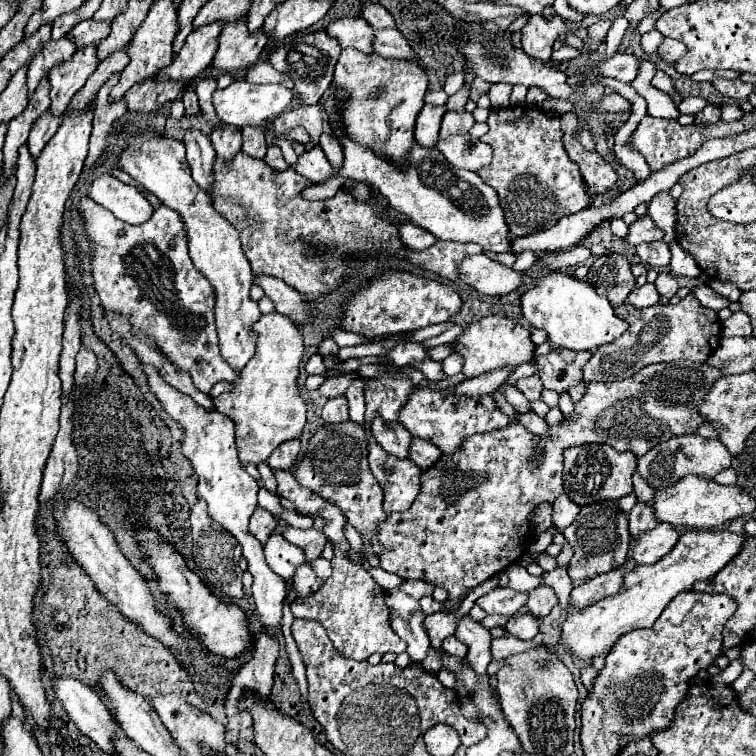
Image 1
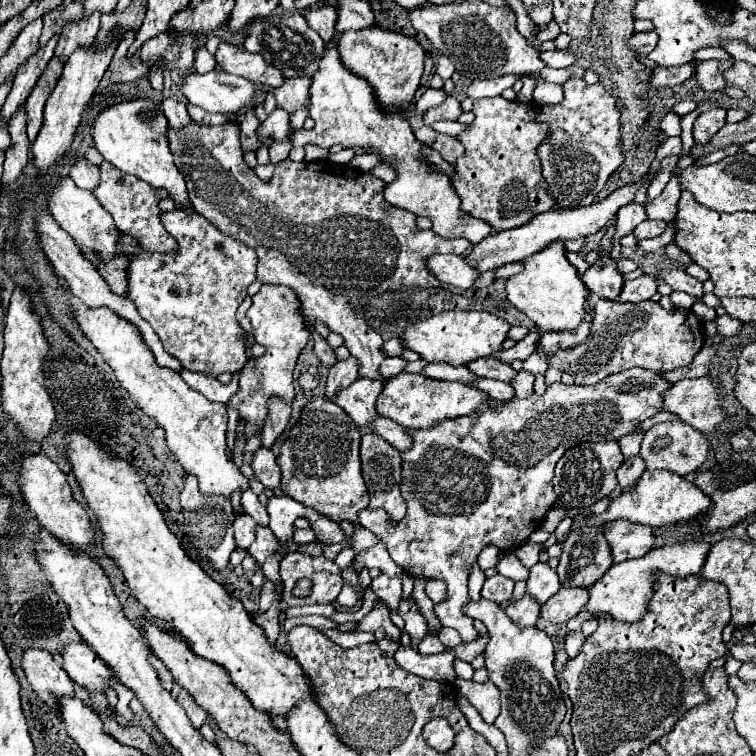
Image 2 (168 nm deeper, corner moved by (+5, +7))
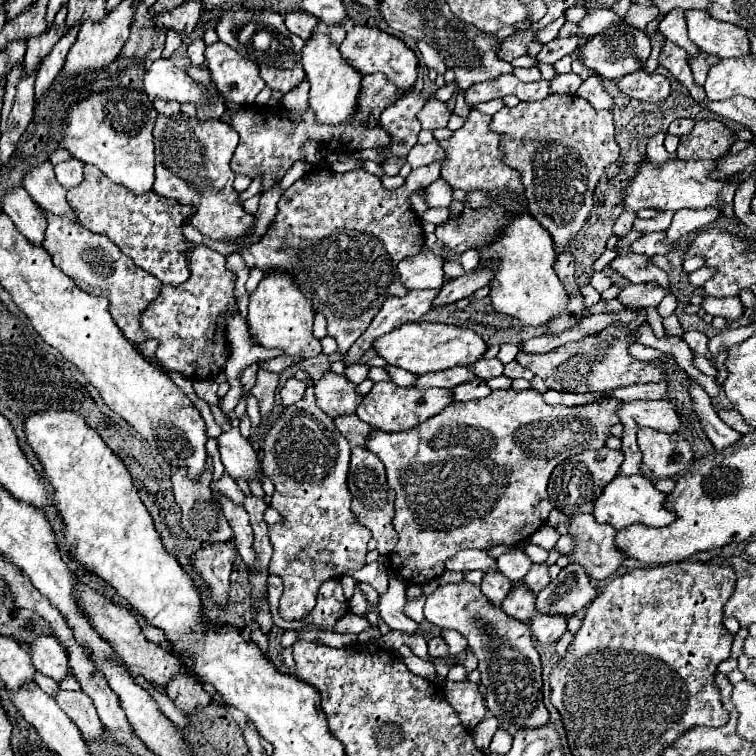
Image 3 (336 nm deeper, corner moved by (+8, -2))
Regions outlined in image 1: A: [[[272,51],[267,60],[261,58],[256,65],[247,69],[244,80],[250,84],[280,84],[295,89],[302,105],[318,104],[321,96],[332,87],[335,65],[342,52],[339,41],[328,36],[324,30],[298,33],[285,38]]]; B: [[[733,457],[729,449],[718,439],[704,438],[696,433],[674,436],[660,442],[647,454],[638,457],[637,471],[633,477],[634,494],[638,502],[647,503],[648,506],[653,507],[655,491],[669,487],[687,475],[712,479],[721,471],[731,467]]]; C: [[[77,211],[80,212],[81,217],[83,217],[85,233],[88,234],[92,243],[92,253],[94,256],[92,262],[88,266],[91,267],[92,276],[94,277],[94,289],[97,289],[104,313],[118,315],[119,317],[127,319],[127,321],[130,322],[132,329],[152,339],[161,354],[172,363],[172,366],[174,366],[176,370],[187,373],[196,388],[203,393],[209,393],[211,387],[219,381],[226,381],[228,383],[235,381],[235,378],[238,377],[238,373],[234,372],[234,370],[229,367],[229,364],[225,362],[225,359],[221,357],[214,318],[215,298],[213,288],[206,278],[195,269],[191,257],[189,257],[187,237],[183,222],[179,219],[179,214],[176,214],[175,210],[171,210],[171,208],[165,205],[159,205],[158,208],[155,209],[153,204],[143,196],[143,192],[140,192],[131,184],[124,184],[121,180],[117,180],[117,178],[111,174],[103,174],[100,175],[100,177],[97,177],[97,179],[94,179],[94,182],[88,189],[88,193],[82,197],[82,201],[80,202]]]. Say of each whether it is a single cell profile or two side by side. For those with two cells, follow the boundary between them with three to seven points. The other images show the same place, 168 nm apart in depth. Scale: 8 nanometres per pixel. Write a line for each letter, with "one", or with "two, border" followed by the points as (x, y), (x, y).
A: two, border (267, 59), (274, 67), (291, 79), (294, 88)
B: two, border (636, 472), (646, 481), (655, 490)
C: two, border (85, 195), (106, 207), (120, 219), (132, 224), (142, 223), (156, 209)

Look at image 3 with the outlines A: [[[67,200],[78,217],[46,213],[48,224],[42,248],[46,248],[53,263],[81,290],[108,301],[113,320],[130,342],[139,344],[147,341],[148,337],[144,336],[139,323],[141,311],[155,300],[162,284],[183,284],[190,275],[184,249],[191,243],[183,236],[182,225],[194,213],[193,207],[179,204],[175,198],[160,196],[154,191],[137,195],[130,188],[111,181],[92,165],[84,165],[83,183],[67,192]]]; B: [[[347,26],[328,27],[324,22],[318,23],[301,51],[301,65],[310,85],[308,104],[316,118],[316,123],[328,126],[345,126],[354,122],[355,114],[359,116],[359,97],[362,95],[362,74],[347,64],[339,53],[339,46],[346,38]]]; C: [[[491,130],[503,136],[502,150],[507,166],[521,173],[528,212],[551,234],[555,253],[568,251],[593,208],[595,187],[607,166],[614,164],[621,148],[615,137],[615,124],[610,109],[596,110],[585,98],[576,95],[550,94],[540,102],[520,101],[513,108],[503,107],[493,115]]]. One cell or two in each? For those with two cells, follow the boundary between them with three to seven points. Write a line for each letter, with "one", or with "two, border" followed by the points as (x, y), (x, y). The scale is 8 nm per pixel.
A: two, border (77, 218), (88, 229), (110, 239), (133, 262), (152, 273), (162, 283)
B: one
C: one

